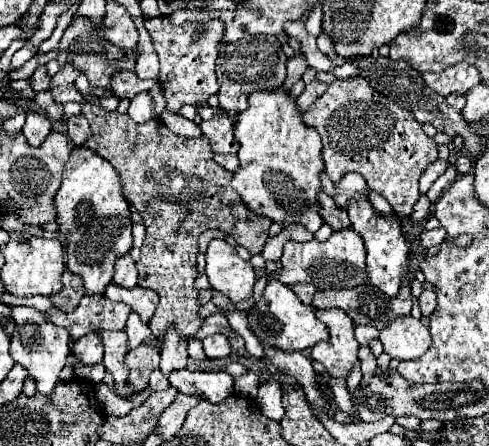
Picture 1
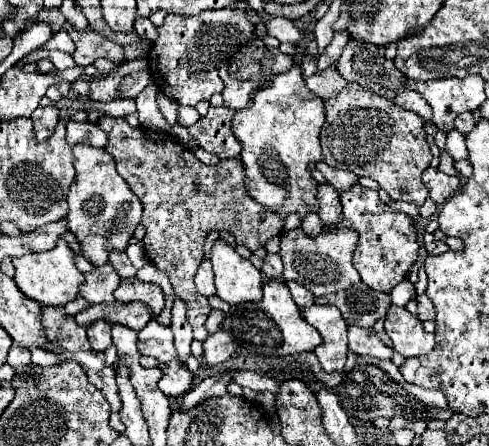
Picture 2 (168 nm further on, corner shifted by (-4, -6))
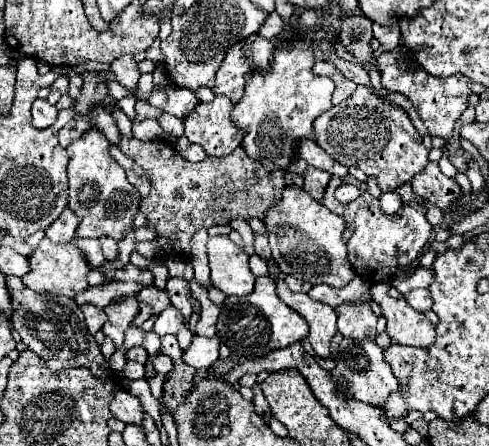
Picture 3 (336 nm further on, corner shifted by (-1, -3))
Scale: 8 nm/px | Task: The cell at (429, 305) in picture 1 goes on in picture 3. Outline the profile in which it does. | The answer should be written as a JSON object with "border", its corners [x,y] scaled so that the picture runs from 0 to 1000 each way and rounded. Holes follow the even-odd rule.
{"border":[[[843,650],[834,664],[830,664],[830,677],[855,695],[855,700],[871,700],[883,691],[883,673],[879,673],[879,659],[875,650]]]}

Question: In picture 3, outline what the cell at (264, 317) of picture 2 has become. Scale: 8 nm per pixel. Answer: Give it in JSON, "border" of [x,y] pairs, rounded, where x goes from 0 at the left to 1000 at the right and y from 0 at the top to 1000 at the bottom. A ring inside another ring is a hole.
{"border":[[[532,619],[511,664],[466,664],[446,713],[446,758],[487,798],[540,798],[556,785],[585,780],[630,753],[630,726],[564,659],[564,632],[552,619]]]}

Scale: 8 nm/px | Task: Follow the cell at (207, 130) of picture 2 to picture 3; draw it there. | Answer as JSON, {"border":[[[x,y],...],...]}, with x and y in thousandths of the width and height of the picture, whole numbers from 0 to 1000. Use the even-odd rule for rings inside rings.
{"border":[[[442,215],[434,229],[409,229],[401,247],[376,265],[376,305],[413,327],[425,350],[462,350],[479,341],[495,300],[470,269],[474,229],[458,215]]]}

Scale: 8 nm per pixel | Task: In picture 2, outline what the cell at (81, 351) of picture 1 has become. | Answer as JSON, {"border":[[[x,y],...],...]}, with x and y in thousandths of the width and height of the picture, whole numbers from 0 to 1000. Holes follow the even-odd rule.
{"border":[[[190,724],[186,733],[178,733],[178,756],[182,769],[190,778],[190,787],[215,787],[231,765],[227,765],[227,729],[223,724]]]}

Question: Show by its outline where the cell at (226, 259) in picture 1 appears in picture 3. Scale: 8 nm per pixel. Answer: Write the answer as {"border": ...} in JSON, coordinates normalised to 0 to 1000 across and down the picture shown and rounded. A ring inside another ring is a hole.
{"border":[[[466,529],[425,538],[425,583],[434,632],[466,664],[507,664],[519,650],[524,619],[507,601],[507,570]]]}

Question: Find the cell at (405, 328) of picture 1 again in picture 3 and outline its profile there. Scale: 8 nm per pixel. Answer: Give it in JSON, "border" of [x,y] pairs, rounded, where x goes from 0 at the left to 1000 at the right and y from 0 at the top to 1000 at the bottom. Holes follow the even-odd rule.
{"border":[[[798,632],[761,641],[761,673],[781,691],[781,709],[793,722],[793,753],[810,771],[875,780],[888,771],[888,731],[867,704],[851,700],[826,668],[806,673],[798,659]]]}

